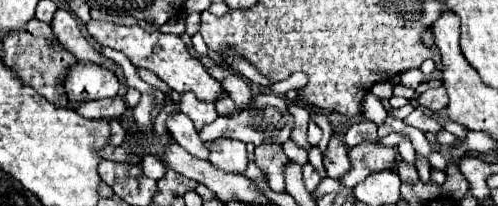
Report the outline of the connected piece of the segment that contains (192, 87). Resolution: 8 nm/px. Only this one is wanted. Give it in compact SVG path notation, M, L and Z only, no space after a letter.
M89 20L87 24L87 32L93 40L97 40L101 46L109 46L113 50L123 52L131 64L135 68L145 68L151 70L153 74L157 74L169 88L177 90L177 92L193 92L199 100L205 102L215 102L219 98L219 94L223 92L221 84L211 78L205 70L205 66L193 58L189 54L189 50L185 48L183 40L173 36L173 34L161 34L161 32L151 32L147 34L143 28L139 26L117 26L113 22L101 22L101 20Z

